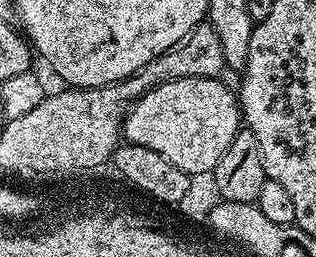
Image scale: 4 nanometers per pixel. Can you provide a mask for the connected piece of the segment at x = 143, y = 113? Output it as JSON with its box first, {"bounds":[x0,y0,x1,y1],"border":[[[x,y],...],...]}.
{"bounds":[122,78,241,178],"border":[[[181,78],[149,89],[130,105],[129,111],[124,115],[122,139],[128,144],[157,150],[161,158],[169,158],[169,162],[173,162],[177,170],[185,170],[192,178],[198,178],[202,172],[214,173],[221,154],[229,150],[229,142],[233,142],[241,127],[241,113],[236,93],[232,89],[230,92],[223,82],[219,78]]]}

